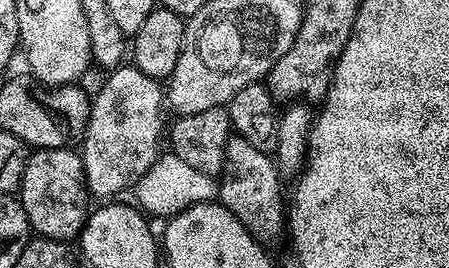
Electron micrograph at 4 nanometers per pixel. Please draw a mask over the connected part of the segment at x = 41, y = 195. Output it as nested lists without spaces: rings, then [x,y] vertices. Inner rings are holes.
[[[70,147],[34,149],[27,156],[22,184],[16,190],[24,211],[28,215],[31,230],[37,236],[47,237],[53,241],[73,242],[73,237],[75,240],[86,226],[88,190],[85,183],[86,176],[82,166],[81,152]]]

